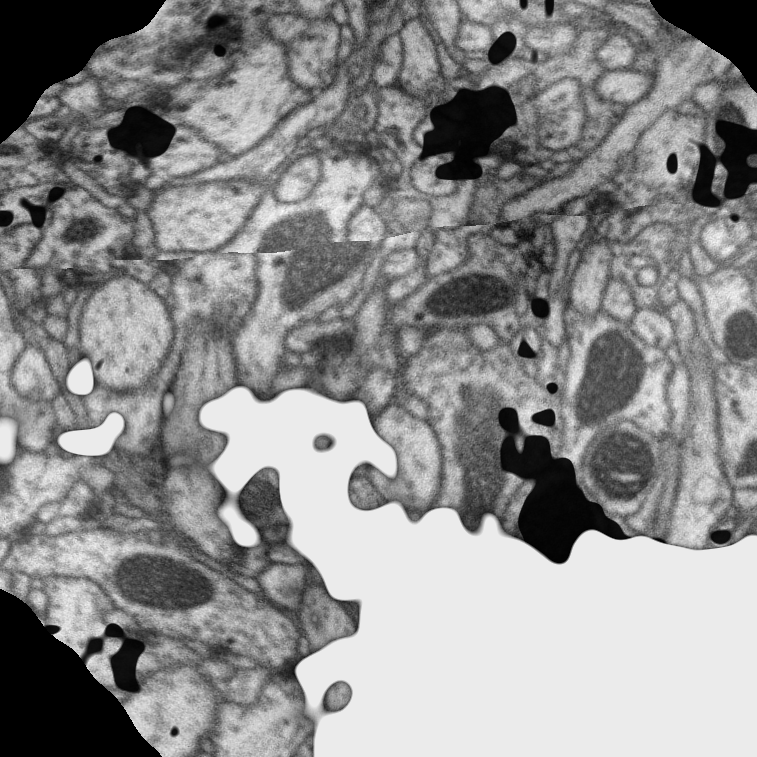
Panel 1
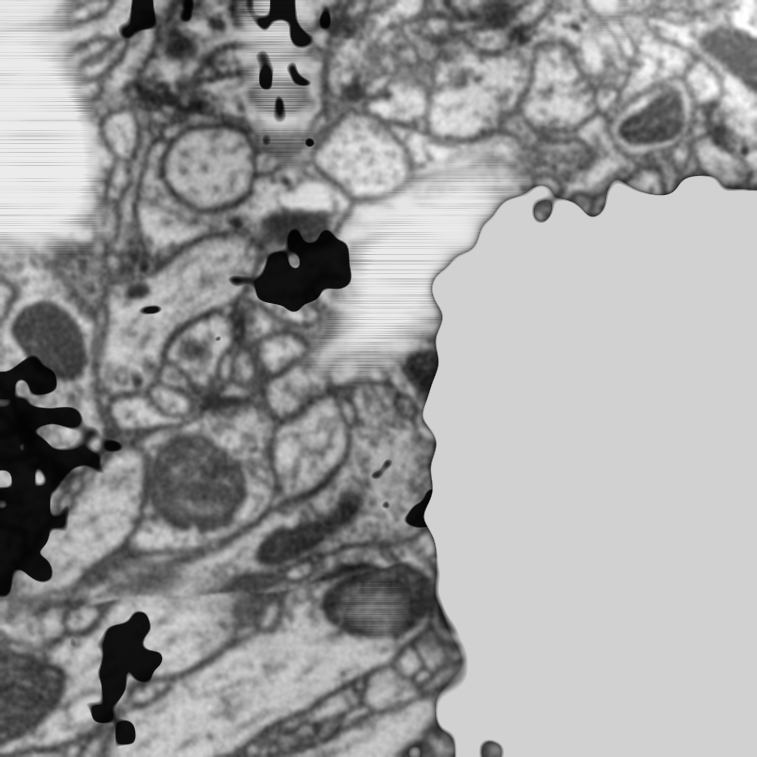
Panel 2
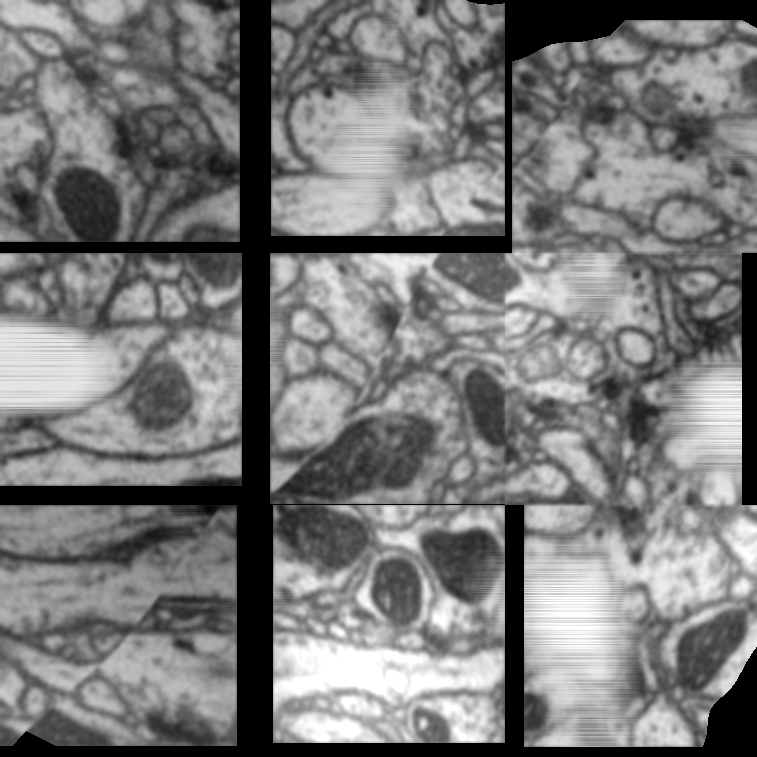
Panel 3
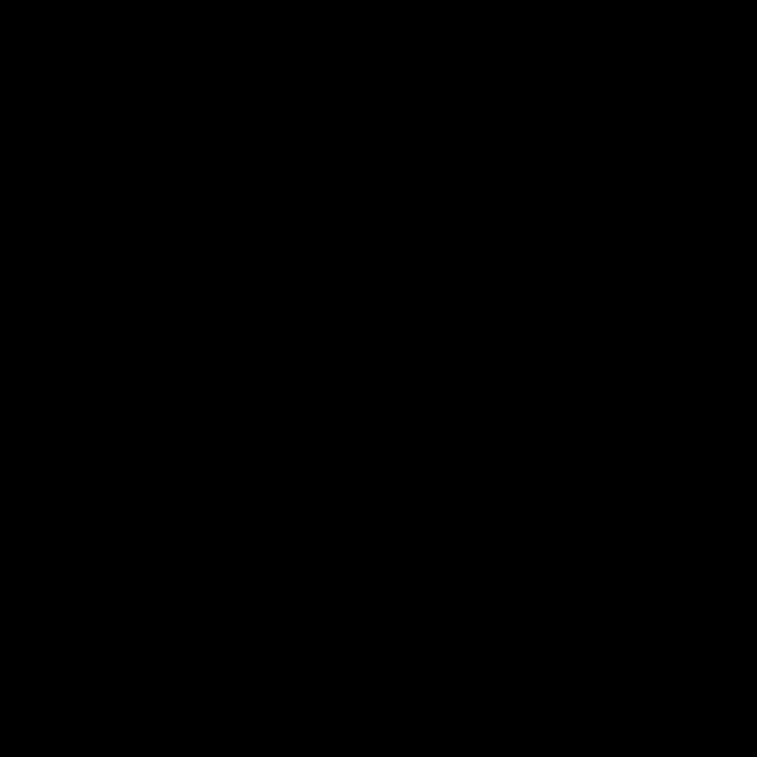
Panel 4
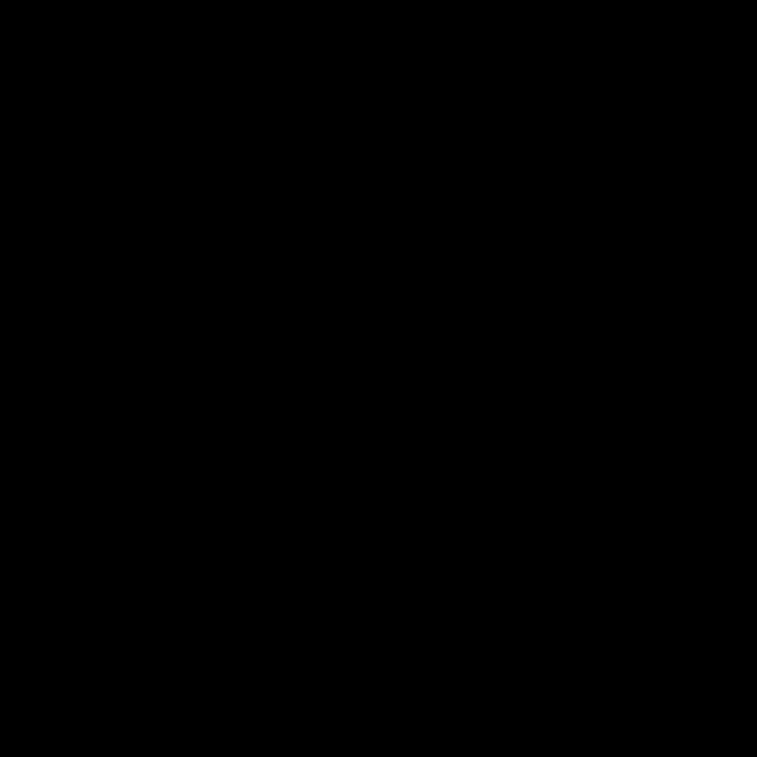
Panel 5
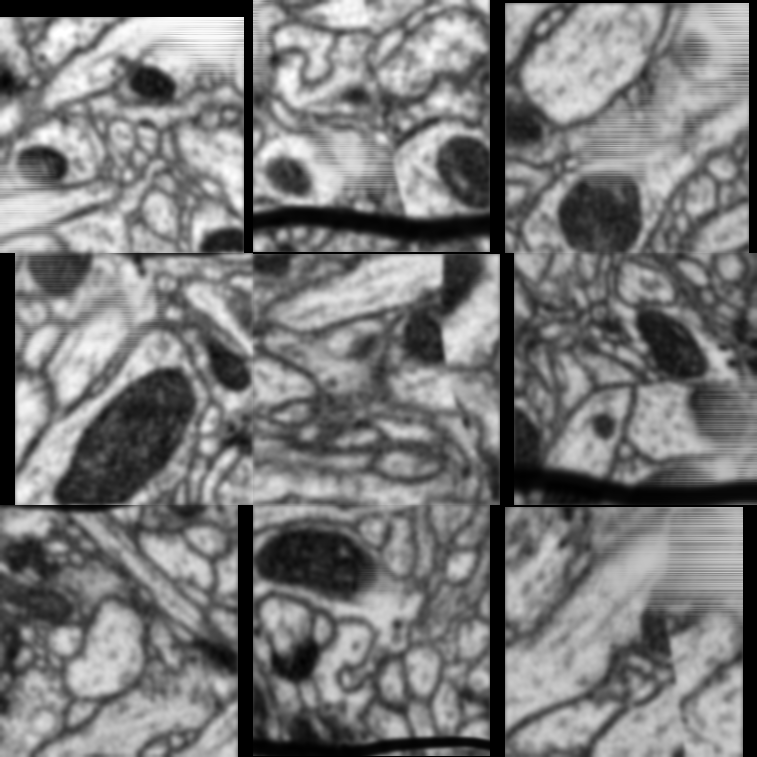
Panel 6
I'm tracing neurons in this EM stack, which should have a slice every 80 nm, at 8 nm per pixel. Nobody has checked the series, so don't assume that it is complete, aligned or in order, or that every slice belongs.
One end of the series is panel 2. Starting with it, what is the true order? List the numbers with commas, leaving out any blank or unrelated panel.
2, 1, 3, 6

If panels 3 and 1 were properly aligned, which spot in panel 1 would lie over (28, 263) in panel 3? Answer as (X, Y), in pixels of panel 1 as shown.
(220, 668)

